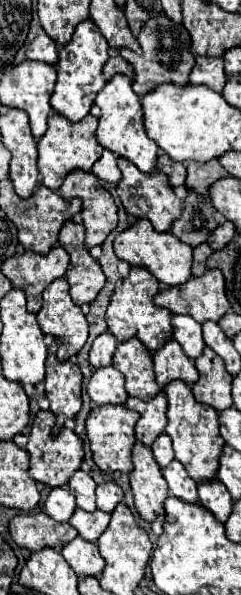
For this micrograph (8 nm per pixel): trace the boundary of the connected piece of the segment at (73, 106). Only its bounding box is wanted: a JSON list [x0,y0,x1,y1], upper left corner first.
[51,19,109,121]

